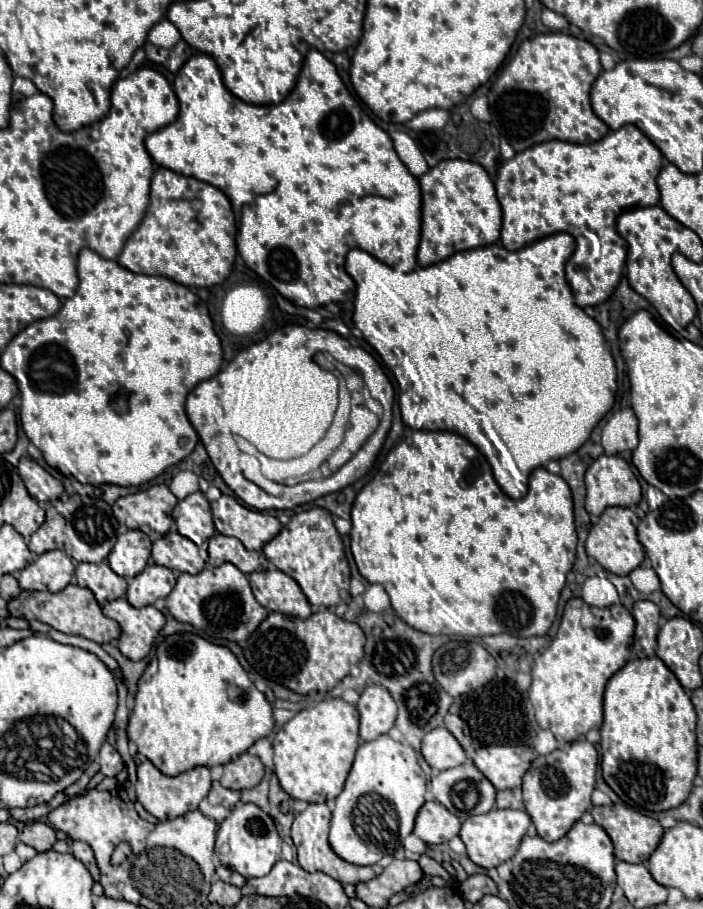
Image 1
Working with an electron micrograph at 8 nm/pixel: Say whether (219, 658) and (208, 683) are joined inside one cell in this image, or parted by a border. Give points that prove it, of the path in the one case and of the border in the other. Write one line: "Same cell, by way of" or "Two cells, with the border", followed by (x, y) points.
Same cell, by way of (216, 671)

